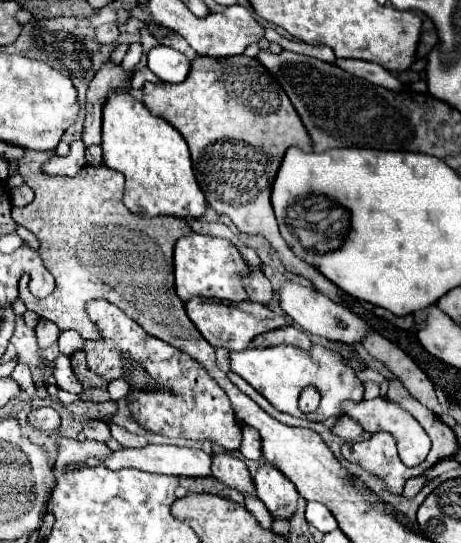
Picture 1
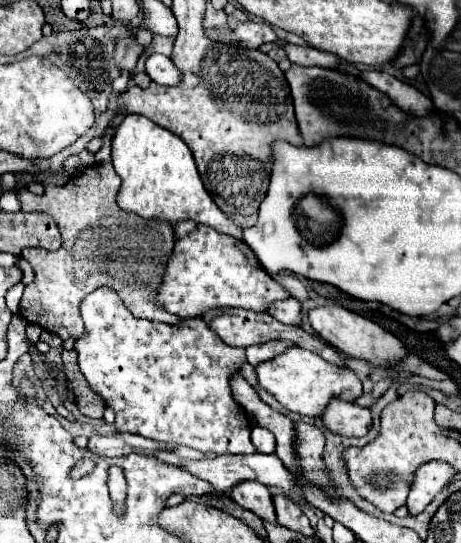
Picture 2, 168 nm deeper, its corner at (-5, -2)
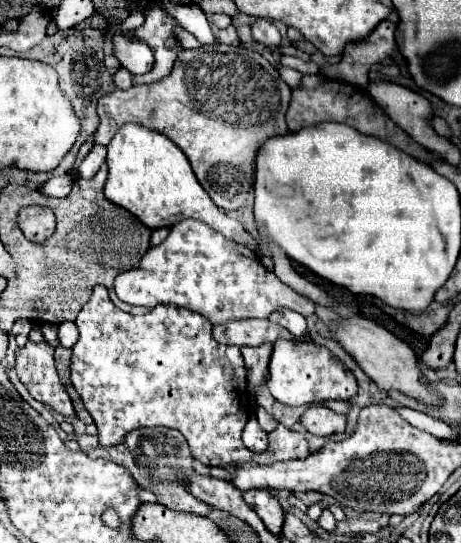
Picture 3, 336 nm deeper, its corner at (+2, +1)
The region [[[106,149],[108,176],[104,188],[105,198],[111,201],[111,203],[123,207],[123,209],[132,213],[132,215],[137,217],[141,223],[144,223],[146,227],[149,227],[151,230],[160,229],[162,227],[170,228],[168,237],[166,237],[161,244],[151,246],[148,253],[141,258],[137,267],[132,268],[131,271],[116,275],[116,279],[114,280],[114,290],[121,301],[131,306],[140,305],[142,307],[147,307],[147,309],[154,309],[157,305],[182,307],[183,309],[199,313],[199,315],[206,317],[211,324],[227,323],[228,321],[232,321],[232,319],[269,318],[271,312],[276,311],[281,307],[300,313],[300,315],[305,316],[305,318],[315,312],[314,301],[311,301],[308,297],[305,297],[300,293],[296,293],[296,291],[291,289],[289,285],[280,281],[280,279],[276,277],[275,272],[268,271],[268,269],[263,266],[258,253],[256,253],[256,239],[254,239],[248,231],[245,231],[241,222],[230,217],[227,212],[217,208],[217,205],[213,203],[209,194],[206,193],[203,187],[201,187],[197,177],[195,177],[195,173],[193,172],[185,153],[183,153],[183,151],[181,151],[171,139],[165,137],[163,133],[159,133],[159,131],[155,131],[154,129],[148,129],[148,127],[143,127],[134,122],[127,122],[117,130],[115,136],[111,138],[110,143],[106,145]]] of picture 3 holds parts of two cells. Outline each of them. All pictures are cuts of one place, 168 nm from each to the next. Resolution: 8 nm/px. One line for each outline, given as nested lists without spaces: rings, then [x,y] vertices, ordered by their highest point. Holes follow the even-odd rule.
[[[127,122],[117,130],[106,149],[108,176],[105,198],[132,213],[146,227],[151,230],[170,228],[185,219],[198,219],[231,242],[256,250],[256,239],[245,231],[241,222],[217,208],[195,177],[185,153],[163,133]]]
[[[185,219],[170,227],[168,237],[161,244],[151,246],[137,267],[116,275],[114,290],[121,301],[131,306],[140,305],[154,309],[157,305],[171,305],[199,313],[211,324],[227,323],[232,319],[269,318],[271,312],[281,307],[308,317],[315,312],[315,302],[296,293],[263,266],[256,250],[231,242],[213,227],[198,219]]]

